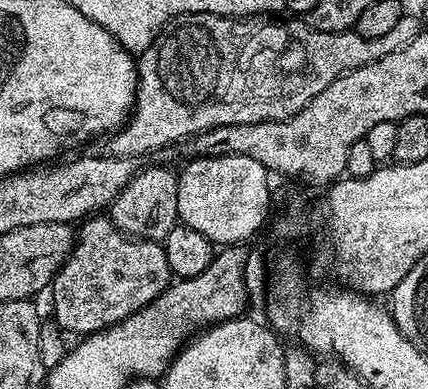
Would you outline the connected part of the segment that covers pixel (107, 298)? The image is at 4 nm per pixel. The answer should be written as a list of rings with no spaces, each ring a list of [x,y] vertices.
[[[88,217],[82,220],[75,236],[71,254],[59,267],[49,288],[53,318],[64,332],[72,331],[75,337],[94,335],[127,318],[129,309],[148,307],[173,282],[169,257],[165,257],[162,242],[154,239],[132,239],[117,230],[107,217]]]

